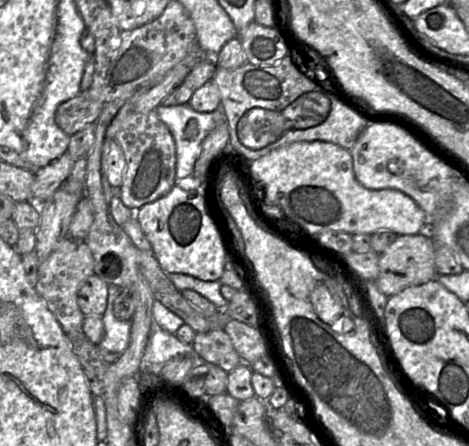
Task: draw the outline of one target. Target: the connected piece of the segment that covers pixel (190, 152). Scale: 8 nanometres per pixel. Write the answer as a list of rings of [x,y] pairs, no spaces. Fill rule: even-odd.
[[[188,103],[159,105],[155,111],[175,141],[176,180],[186,178],[193,173],[202,142],[218,124],[226,122],[226,115],[221,107],[213,112],[197,112]]]

